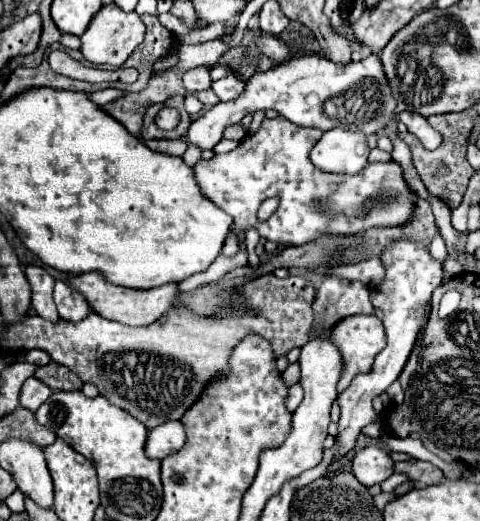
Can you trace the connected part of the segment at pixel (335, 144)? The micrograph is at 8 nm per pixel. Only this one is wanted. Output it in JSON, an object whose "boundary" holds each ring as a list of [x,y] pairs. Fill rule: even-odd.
{"boundary":[[[340,127],[326,131],[310,151],[314,167],[326,173],[358,175],[368,165],[368,145],[362,133],[350,133]]]}

